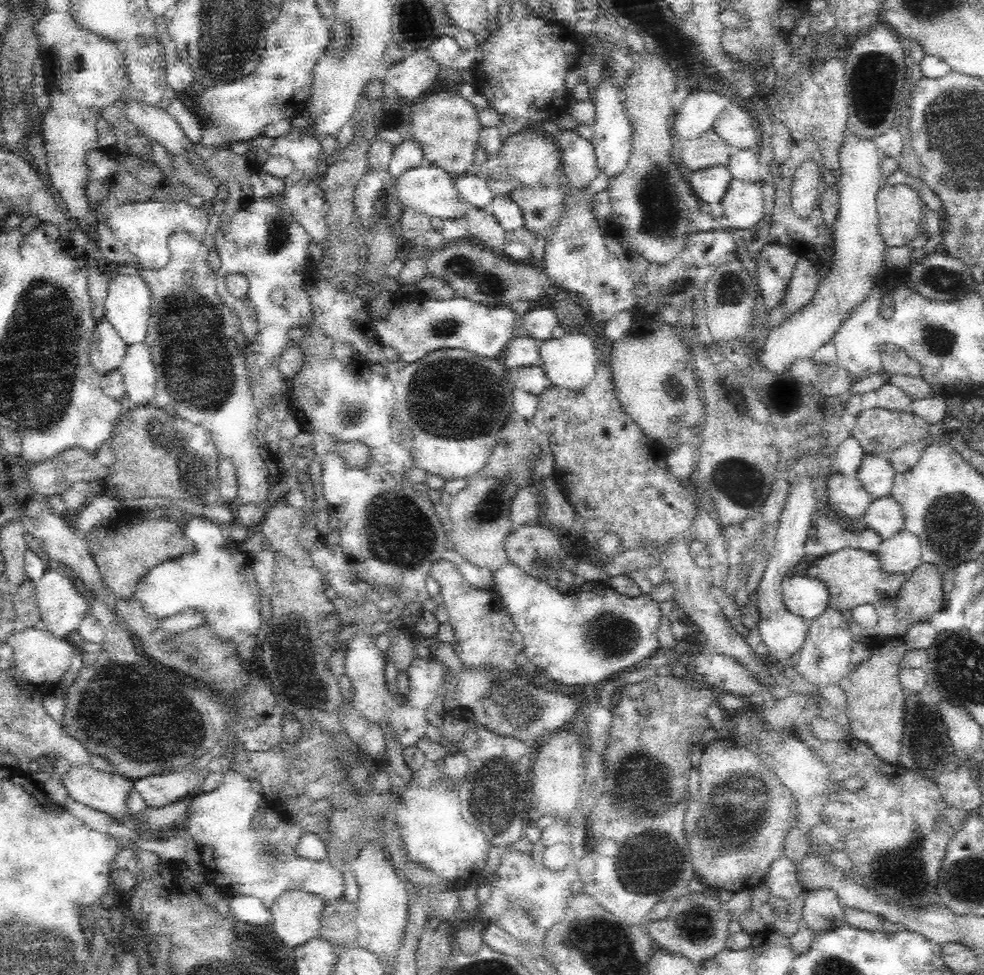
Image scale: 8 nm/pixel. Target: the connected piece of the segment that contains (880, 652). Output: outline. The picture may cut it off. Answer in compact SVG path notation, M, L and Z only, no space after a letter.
M889 637L876 648L869 659L861 661L856 669L840 682L846 695L846 714L850 733L870 746L877 758L889 764L899 764L904 732L904 689L899 681L898 664L906 652L901 637Z

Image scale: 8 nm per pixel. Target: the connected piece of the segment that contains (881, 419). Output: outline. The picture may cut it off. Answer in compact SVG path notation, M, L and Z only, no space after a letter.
M870 408L863 410L856 417L856 424L853 428L854 437L864 449L866 455L886 455L902 444L910 444L920 438L928 438L930 425L924 418L916 416L910 410L890 411L884 408Z

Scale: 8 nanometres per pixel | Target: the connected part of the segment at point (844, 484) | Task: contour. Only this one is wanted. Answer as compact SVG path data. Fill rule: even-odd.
M831 471L827 478L827 497L829 505L835 506L838 513L860 522L873 500L864 490L860 479L849 479L836 471Z

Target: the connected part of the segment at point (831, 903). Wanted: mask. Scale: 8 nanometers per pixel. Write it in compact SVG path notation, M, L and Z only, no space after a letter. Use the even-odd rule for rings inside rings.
M814 890L808 893L803 906L803 921L818 935L822 931L836 930L846 925L844 909L832 890Z

